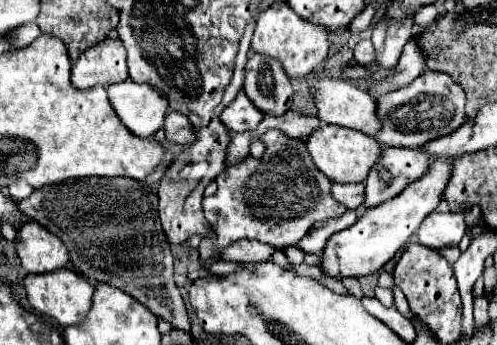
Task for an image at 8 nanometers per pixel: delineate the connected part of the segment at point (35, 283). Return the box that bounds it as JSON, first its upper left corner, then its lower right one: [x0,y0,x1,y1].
[24,269,94,327]

